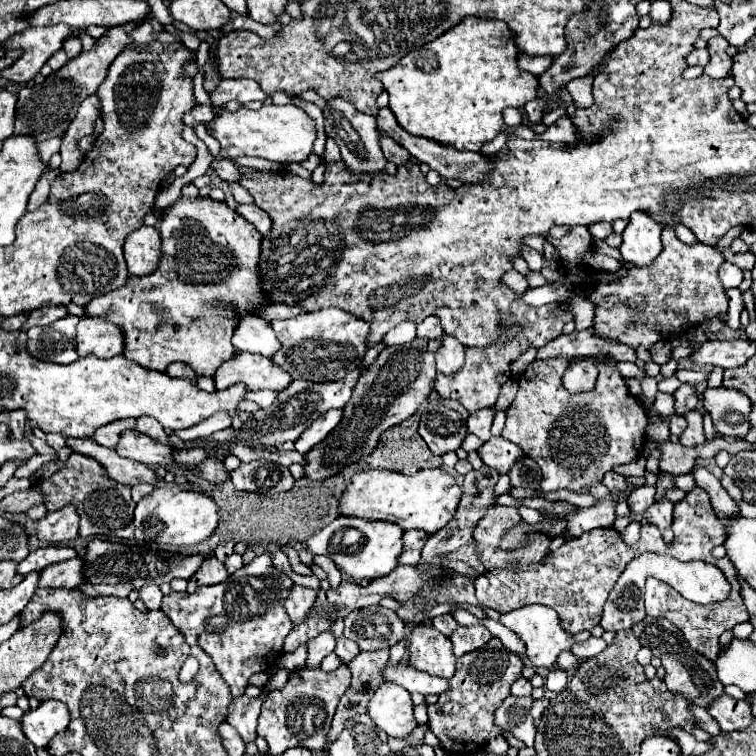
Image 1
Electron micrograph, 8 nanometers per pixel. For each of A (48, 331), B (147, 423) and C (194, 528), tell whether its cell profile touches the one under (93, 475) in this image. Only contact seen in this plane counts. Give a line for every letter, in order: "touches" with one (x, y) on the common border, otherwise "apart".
A: apart
B: apart
C: touches (133, 520)

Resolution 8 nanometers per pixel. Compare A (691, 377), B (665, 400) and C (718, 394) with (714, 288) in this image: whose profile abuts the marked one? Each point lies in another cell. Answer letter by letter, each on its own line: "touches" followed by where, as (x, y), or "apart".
A: apart
B: apart
C: apart

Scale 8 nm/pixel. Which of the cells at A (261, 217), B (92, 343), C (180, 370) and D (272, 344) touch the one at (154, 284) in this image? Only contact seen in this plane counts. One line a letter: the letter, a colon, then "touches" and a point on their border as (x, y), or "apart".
A: touches (249, 222)
B: touches (112, 322)
C: touches (185, 363)
D: touches (236, 329)

